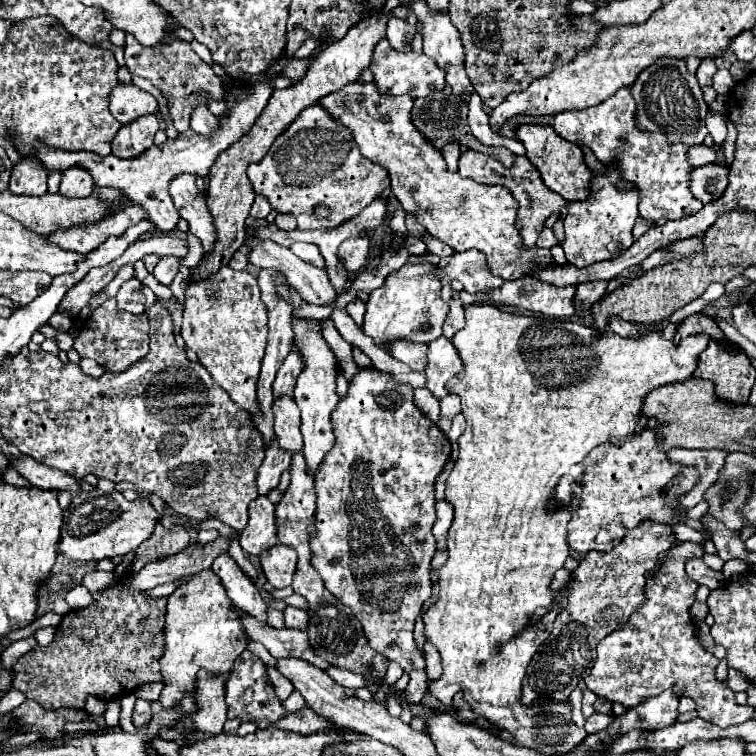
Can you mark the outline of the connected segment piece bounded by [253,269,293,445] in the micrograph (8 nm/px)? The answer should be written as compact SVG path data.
M261 269L259 271L259 289L261 289L261 299L263 303L267 305L267 311L269 311L269 339L267 339L267 351L265 351L265 357L263 357L263 367L261 367L261 375L259 375L259 383L257 383L257 401L259 401L259 409L261 409L261 417L253 417L255 421L255 429L263 435L263 443L269 445L273 439L275 439L275 433L273 433L273 413L271 413L271 405L273 405L273 393L271 393L271 383L283 363L283 359L289 355L291 351L291 337L293 337L293 329L291 329L291 313L293 313L293 307L291 303L287 303L279 293L277 293L277 287L275 287L275 275L277 271L275 269Z

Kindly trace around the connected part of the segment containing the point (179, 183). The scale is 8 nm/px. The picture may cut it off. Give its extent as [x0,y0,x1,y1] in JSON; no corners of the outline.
[169,175,215,255]

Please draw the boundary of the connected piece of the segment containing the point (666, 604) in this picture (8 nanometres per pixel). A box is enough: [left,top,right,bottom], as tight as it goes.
[585,541,755,727]

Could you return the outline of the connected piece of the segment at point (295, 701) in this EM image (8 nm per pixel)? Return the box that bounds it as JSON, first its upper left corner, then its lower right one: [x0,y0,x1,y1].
[282,691,303,713]

